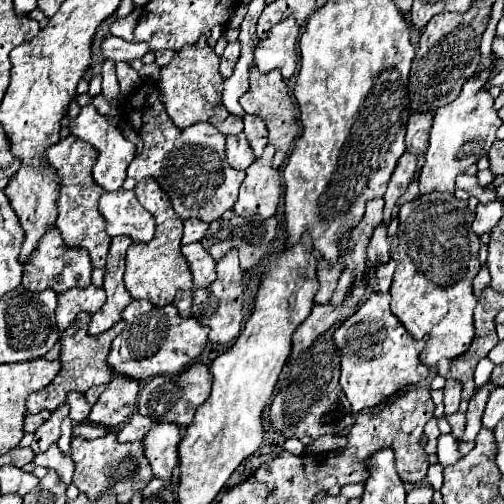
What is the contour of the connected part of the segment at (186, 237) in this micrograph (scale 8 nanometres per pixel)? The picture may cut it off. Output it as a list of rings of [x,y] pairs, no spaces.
[[[187,218],[187,220],[183,220],[183,224],[185,224],[185,232],[183,232],[183,244],[191,244],[191,242],[195,242],[195,240],[201,240],[203,236],[205,236],[205,230],[207,230],[207,222],[203,222],[203,220],[199,220],[199,218]]]

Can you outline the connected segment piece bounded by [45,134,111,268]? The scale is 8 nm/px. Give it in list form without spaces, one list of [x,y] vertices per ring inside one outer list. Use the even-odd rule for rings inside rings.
[[[69,134],[67,138],[49,146],[45,156],[61,178],[61,194],[59,194],[59,200],[57,200],[59,216],[57,216],[55,226],[61,230],[61,236],[67,242],[67,246],[85,248],[91,256],[93,266],[103,268],[107,252],[109,252],[111,238],[105,232],[107,222],[101,218],[101,212],[97,208],[97,200],[103,194],[103,188],[97,186],[93,176],[91,176],[91,168],[97,162],[99,152],[93,146],[87,146],[87,142],[79,142],[77,138],[71,138],[71,134]]]

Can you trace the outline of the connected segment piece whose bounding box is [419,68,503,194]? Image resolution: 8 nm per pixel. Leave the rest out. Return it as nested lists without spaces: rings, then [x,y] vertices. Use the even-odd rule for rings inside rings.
[[[483,70],[477,78],[469,78],[463,84],[461,94],[449,102],[447,106],[439,108],[435,112],[429,146],[425,152],[425,166],[419,176],[419,194],[429,194],[433,190],[437,192],[455,192],[455,178],[459,174],[475,174],[477,172],[477,160],[487,154],[491,144],[497,140],[495,130],[499,128],[501,118],[493,110],[493,98],[489,92],[485,92],[485,82],[489,76],[489,70]]]

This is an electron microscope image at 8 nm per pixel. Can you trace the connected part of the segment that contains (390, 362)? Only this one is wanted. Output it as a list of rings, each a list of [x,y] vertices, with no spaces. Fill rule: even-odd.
[[[369,294],[357,312],[333,332],[333,342],[341,354],[341,388],[355,414],[377,406],[399,388],[417,384],[429,374],[429,368],[419,360],[425,342],[413,340],[407,334],[403,324],[391,314],[389,302],[389,294]]]

